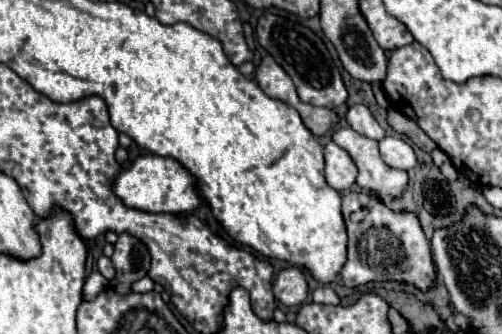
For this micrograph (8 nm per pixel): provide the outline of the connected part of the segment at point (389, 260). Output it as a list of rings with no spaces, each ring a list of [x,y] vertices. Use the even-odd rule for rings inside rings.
[[[361,191],[343,195],[343,217],[347,223],[349,245],[341,277],[347,287],[357,287],[369,281],[409,281],[419,289],[429,289],[433,285],[435,263],[415,213],[393,213],[387,205]],[[359,207],[369,207],[369,215],[361,223],[353,223],[349,215]]]

